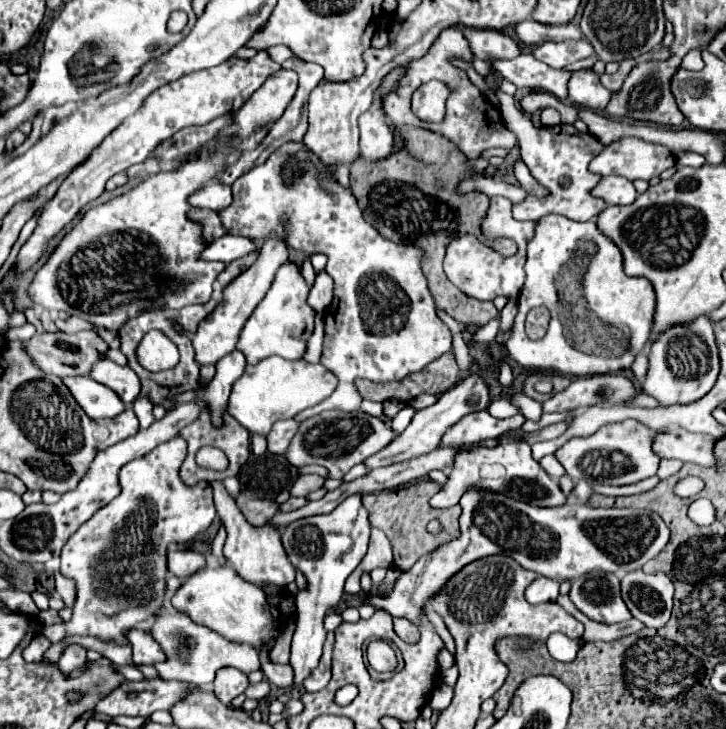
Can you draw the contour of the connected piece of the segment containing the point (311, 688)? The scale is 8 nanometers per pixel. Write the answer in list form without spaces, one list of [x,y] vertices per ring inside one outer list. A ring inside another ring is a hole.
[[[328,632],[328,638],[324,642],[324,652],[320,658],[320,668],[304,684],[304,688],[308,692],[316,692],[316,690],[322,690],[328,686],[328,682],[332,678],[332,646],[334,646],[334,634]]]

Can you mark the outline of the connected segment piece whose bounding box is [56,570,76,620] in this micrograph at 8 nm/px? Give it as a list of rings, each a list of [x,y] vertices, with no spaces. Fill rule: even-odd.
[[[58,570],[56,590],[58,590],[58,594],[62,596],[62,600],[64,600],[64,604],[66,604],[66,610],[62,610],[60,616],[62,616],[64,620],[70,620],[70,614],[72,614],[70,608],[74,606],[74,600],[76,600],[76,582],[72,582],[70,578],[64,578],[64,576],[60,574],[60,570]]]

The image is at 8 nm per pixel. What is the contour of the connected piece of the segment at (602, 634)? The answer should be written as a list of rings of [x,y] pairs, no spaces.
[[[580,616],[578,618],[584,624],[584,642],[592,642],[592,640],[616,640],[622,636],[628,636],[632,632],[638,632],[642,628],[642,624],[638,620],[628,620],[622,624],[602,624],[602,622],[594,622],[588,616]]]

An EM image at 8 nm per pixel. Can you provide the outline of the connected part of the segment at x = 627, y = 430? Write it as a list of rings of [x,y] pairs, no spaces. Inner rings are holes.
[[[624,420],[602,426],[596,434],[588,438],[572,438],[556,452],[556,458],[572,480],[588,480],[590,484],[608,484],[608,486],[636,484],[644,478],[654,476],[658,470],[660,458],[650,448],[654,434],[656,430],[650,430],[640,422]]]

